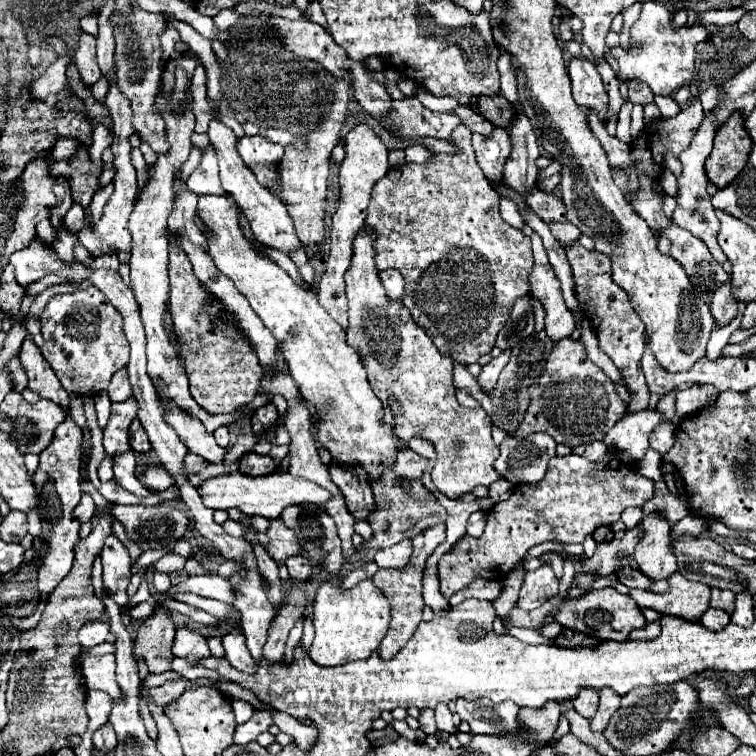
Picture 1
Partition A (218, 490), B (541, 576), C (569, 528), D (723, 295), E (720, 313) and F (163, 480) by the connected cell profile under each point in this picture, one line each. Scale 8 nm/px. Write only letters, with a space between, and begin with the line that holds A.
A
B
C
D E
F

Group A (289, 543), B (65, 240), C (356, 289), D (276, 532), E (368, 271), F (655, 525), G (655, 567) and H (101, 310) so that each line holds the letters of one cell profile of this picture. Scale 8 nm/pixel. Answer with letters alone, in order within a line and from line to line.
A D
B
C E
F G
H

